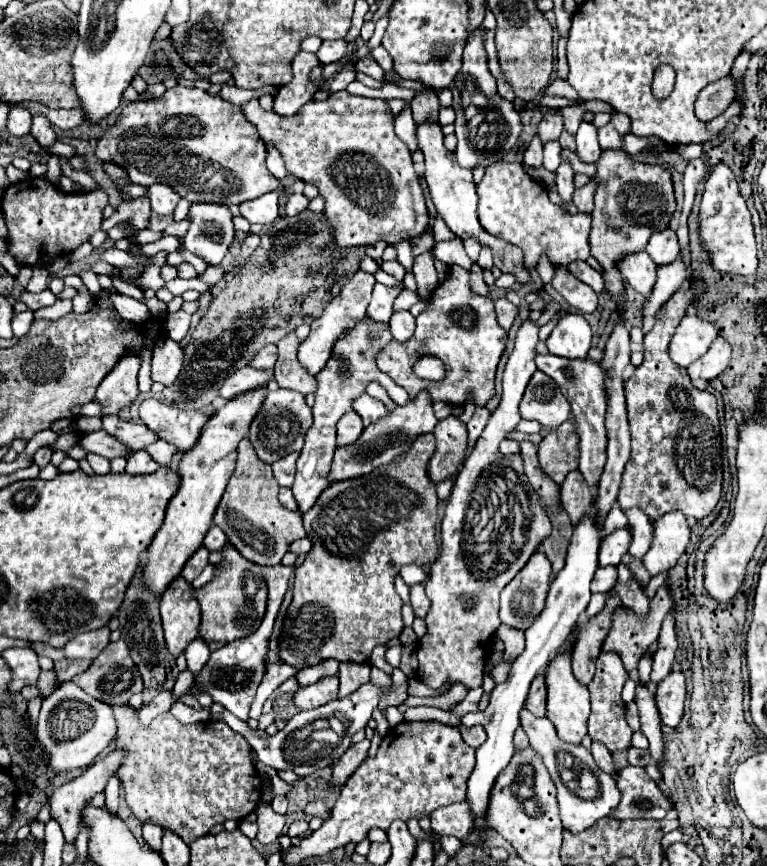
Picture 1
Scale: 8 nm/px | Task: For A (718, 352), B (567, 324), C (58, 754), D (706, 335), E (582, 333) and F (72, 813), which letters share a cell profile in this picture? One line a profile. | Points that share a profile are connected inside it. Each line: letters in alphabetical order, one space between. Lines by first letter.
A
B E
C
D
F

